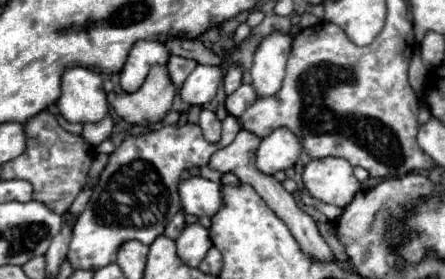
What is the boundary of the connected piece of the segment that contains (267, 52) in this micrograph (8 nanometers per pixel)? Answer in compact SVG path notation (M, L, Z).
M274 31L262 39L254 53L254 65L250 69L252 85L258 97L270 97L280 91L290 49L292 49L290 35Z

